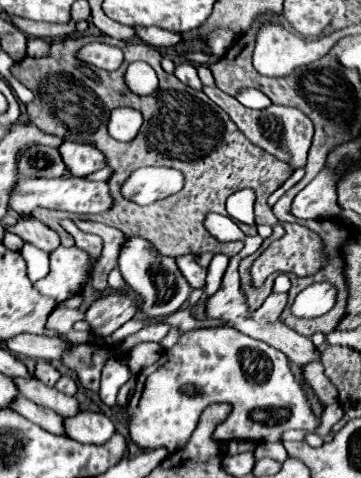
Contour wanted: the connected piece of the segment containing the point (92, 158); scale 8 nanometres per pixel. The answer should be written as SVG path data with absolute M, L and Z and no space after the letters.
M64 142L60 154L64 156L64 164L68 164L72 176L88 176L106 166L106 156L92 144Z

